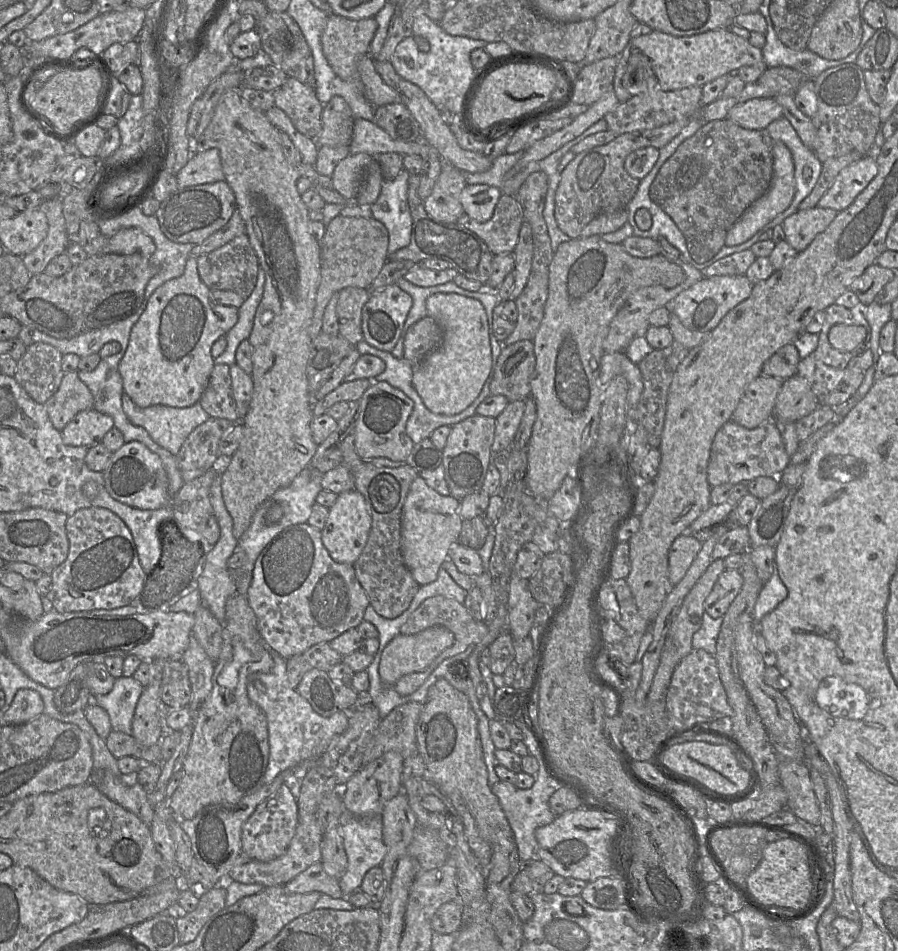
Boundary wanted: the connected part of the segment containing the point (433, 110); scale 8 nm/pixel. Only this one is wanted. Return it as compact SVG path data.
M374 56L373 63L375 70L381 76L382 80L400 95L401 102L404 103L412 113L419 125L422 139L425 139L425 141L436 149L445 163L451 163L461 171L468 173L485 172L491 168L493 160L489 159L484 154L477 154L460 147L450 126L443 119L442 113L436 108L420 87L399 76L389 61L381 61L377 56Z

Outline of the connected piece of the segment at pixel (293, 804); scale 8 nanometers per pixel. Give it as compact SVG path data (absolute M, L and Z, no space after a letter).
M284 783L276 792L263 800L244 823L241 834L243 856L261 862L272 861L282 856L294 838L299 822L298 804L293 786Z

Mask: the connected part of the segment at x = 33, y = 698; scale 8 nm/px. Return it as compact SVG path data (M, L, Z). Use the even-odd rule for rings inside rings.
M32 689L17 691L10 707L2 713L5 724L22 724L44 713L44 703L40 694Z

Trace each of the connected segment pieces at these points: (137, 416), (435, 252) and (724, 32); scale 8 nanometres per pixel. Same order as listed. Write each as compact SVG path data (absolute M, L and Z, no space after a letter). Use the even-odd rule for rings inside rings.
M126 393L122 394L122 408L134 425L144 428L158 445L175 456L189 434L210 417L199 403L185 408L141 408Z
M403 155L403 166L409 173L408 205L412 217L411 241L408 246L389 256L388 260L409 260L420 264L425 259L447 261L451 269L470 280L486 284L491 274L493 254L484 241L474 232L458 223L443 223L431 217L424 208L418 188L426 160L420 155Z
M716 29L692 36L674 36L652 30L646 35L631 38L629 47L645 56L652 68L655 85L663 91L673 91L704 84L736 73L742 66L758 66L766 69L762 50L729 29Z

